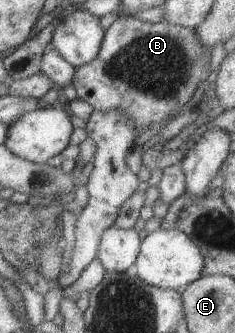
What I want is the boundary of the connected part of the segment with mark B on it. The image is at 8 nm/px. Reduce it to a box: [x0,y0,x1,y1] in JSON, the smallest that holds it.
[71,16,209,134]

